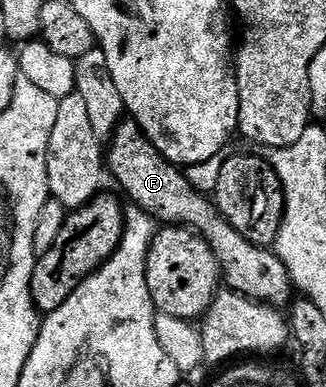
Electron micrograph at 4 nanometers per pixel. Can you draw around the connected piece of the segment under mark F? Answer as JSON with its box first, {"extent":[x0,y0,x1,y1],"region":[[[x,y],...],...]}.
{"extent":[105,120,296,308],"region":[[[124,120],[120,123],[109,139],[105,159],[109,177],[118,181],[119,188],[134,201],[131,203],[137,209],[143,210],[159,223],[185,226],[206,239],[229,289],[254,302],[265,302],[267,306],[286,308],[291,305],[296,287],[288,268],[278,259],[277,253],[265,246],[252,244],[239,230],[232,228],[217,205],[203,191],[195,188],[189,177],[151,144],[137,122]]]}

